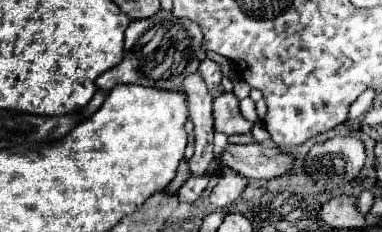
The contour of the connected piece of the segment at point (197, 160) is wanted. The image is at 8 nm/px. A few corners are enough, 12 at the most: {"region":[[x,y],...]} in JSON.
{"region":[[199,73],[185,77],[195,123],[191,175],[213,159],[213,97]]}

